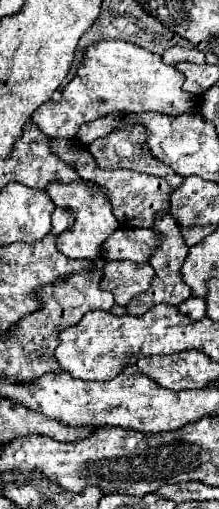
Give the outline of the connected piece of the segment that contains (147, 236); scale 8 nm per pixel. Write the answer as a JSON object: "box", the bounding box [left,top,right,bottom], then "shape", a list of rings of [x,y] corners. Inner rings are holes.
{"box":[102,229,160,263],"shape":[[[116,229],[102,247],[108,261],[128,259],[134,263],[148,263],[150,253],[158,247],[160,237],[152,229]]]}

